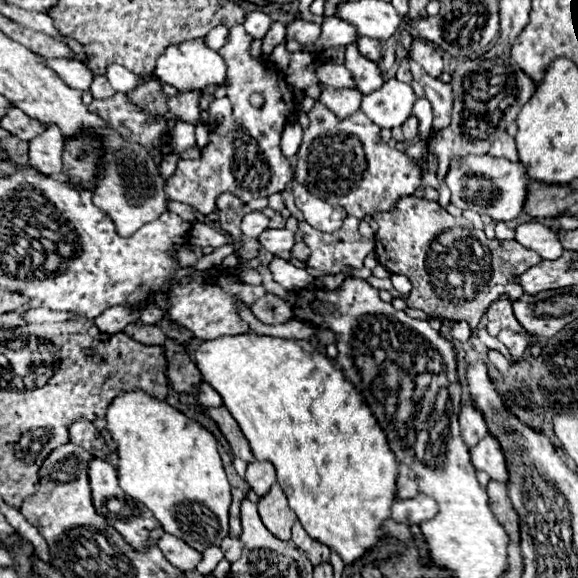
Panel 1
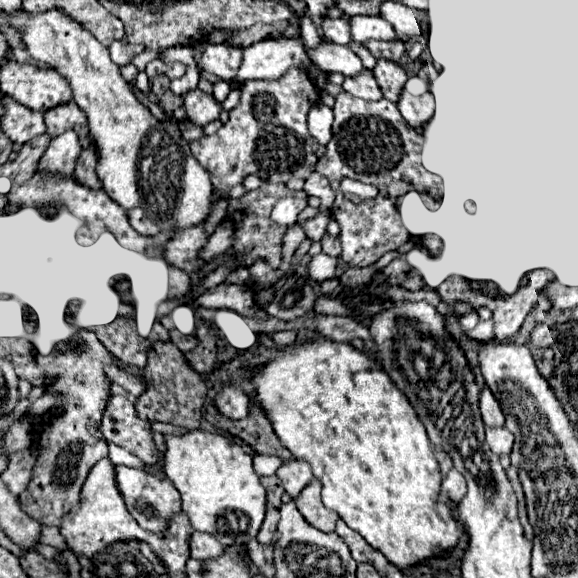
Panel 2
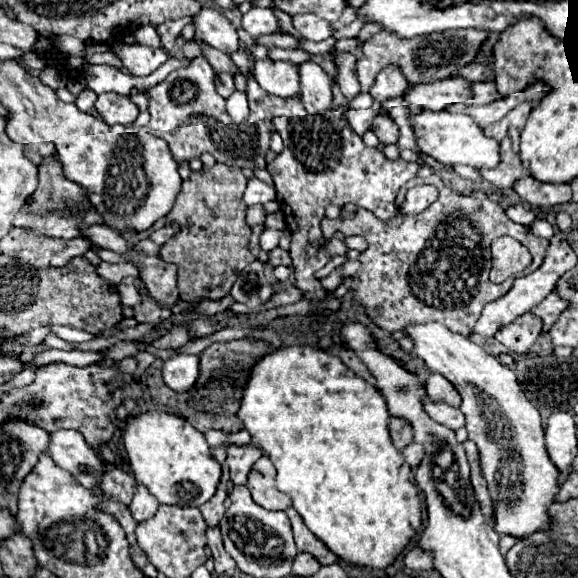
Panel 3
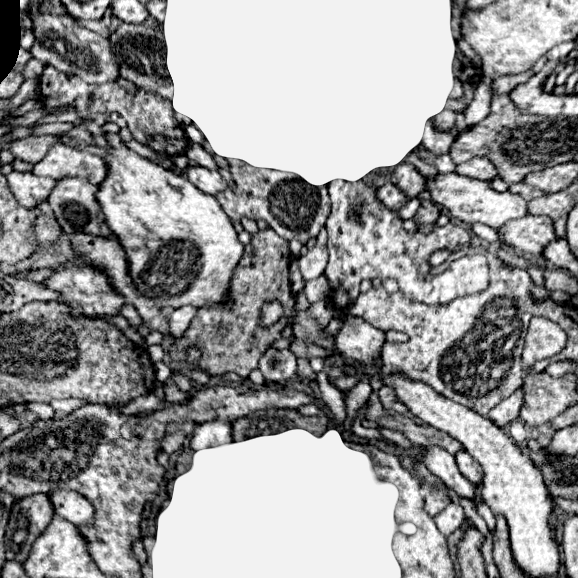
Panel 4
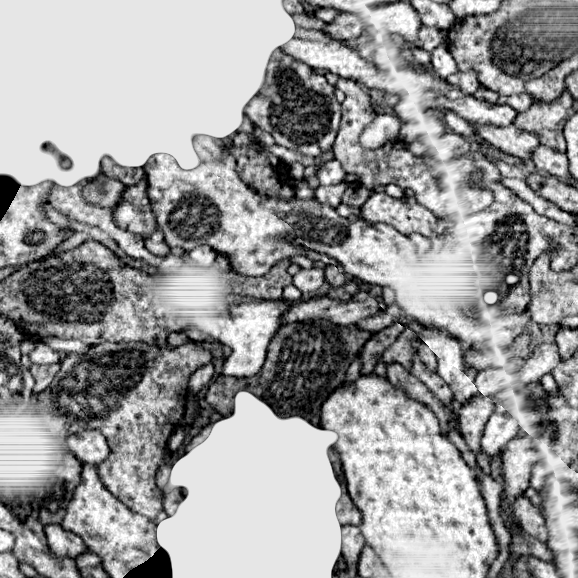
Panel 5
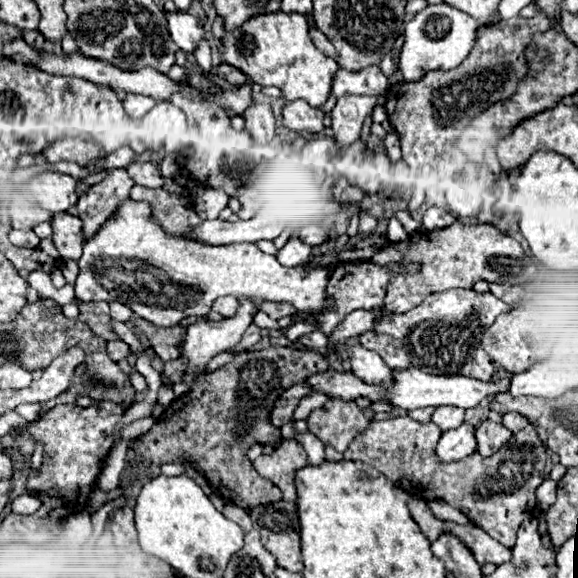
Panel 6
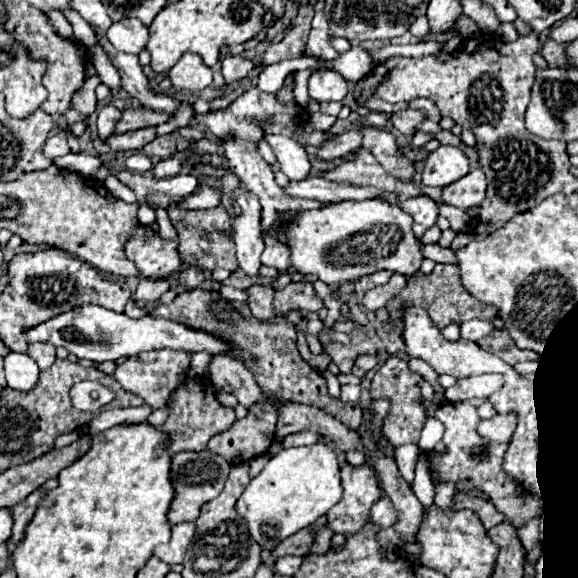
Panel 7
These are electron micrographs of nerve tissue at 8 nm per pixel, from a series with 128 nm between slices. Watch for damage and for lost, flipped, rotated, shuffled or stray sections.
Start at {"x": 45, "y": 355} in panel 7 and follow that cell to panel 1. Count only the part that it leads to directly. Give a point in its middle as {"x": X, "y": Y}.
{"x": 472, "y": 425}

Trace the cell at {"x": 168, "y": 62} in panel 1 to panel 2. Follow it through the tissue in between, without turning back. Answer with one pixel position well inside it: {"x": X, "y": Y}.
{"x": 223, "y": 62}

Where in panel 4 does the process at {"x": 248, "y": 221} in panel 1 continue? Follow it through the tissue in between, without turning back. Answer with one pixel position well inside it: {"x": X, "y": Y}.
{"x": 316, "y": 262}

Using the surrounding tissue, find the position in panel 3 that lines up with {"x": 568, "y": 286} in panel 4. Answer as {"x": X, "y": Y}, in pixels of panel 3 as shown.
{"x": 526, "y": 213}

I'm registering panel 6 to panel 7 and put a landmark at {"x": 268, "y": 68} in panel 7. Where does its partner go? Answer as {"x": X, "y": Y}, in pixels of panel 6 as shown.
{"x": 223, "y": 111}

